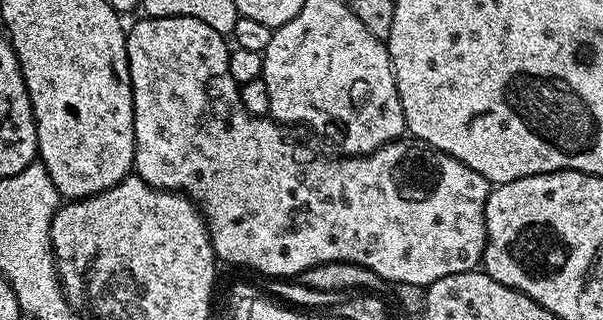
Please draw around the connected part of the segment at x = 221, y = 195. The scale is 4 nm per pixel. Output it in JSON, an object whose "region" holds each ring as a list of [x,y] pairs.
{"region":[[[170,16],[169,18],[149,18],[141,17],[141,22],[136,22],[127,31],[128,39],[128,67],[130,68],[130,80],[132,81],[132,99],[134,100],[134,112],[136,119],[134,120],[134,128],[136,129],[136,160],[134,163],[135,177],[146,180],[148,184],[159,190],[174,190],[181,194],[187,194],[193,202],[196,203],[199,211],[204,216],[204,221],[208,223],[208,234],[212,237],[212,247],[216,253],[217,259],[221,263],[229,262],[232,266],[249,266],[252,270],[257,270],[260,274],[273,274],[276,278],[292,278],[295,276],[303,276],[310,268],[321,266],[322,264],[330,264],[331,262],[353,262],[359,266],[364,266],[370,272],[374,272],[385,283],[395,284],[418,284],[422,287],[429,287],[432,283],[442,280],[442,276],[454,276],[462,272],[470,272],[477,269],[481,265],[484,256],[484,229],[486,228],[486,200],[490,183],[482,176],[478,176],[478,172],[474,172],[474,168],[466,168],[466,164],[462,164],[462,160],[458,160],[454,156],[450,156],[446,152],[436,150],[430,144],[419,142],[414,137],[408,136],[403,140],[395,142],[387,142],[386,145],[373,151],[372,154],[361,154],[359,156],[335,156],[336,158],[316,158],[316,154],[304,142],[299,142],[292,135],[293,127],[288,124],[281,124],[268,116],[257,116],[251,114],[245,108],[240,99],[240,87],[236,85],[234,76],[230,76],[230,60],[228,52],[230,49],[229,43],[226,44],[225,35],[214,32],[214,28],[210,28],[210,24],[202,24],[202,20],[191,18],[190,16]]]}

